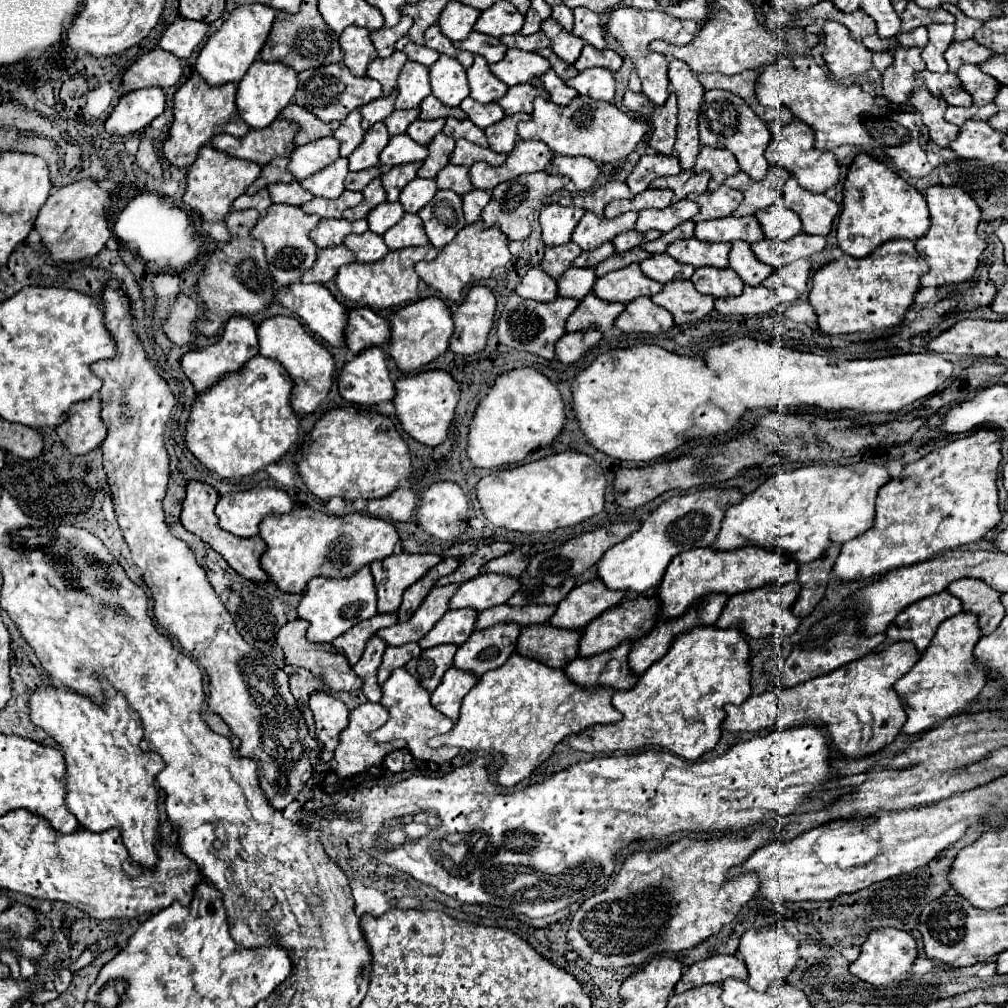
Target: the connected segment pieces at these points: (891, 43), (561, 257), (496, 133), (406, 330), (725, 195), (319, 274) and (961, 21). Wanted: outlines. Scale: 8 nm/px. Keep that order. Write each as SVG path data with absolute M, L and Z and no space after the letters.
M868 35L862 39L862 43L870 49L870 51L890 51L894 49L898 43L896 39L880 39L878 35Z
M572 241L564 243L564 245L558 245L558 247L546 247L546 253L544 253L544 259L542 259L540 267L552 279L560 279L564 275L564 271L572 267L572 261L578 255L580 255L580 247Z
M516 113L512 117L504 117L496 125L490 125L484 131L488 141L490 141L490 149L496 153L510 153L516 145L516 125L520 121L528 121L528 119L532 119L532 115Z
M426 297L422 301L406 305L404 309L396 311L390 317L390 327L392 327L390 355L394 357L394 361L404 373L418 371L430 361L434 361L436 357L444 355L450 347L450 337L454 331L452 313L440 297Z
M722 185L714 193L710 193L710 191L704 195L692 193L692 195L688 195L688 199L700 205L700 213L692 219L694 223L698 223L698 221L710 221L710 219L720 219L720 217L732 215L738 209L738 205L742 203L742 193Z
M344 245L332 247L332 249L320 249L314 267L302 275L302 281L304 283L328 283L330 279L334 279L340 267L350 265L354 261L356 259L352 251L348 251Z
M944 5L944 9L956 17L956 33L954 33L954 41L966 41L966 39L972 39L974 33L982 27L982 21L966 17L956 5Z

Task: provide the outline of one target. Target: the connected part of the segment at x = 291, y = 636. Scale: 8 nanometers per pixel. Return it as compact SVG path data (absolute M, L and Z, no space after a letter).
M296 619L296 621L286 623L286 625L278 631L276 645L282 647L284 657L286 657L286 663L292 665L292 667L308 669L308 671L310 671L312 675L316 675L316 677L324 677L324 683L326 683L332 691L356 691L356 689L360 689L360 687L362 687L362 679L356 677L356 673L354 673L352 667L348 665L346 657L340 655L340 653L334 653L334 649L332 649L330 645L306 641L306 629L308 629L308 623L302 621L302 619Z

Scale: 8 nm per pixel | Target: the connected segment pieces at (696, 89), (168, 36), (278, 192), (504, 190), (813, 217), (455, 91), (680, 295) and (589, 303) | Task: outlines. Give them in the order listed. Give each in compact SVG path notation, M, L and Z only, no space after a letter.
M678 59L670 61L668 79L678 97L678 135L676 135L676 155L680 167L690 171L700 153L698 141L698 113L706 89L698 81L698 75Z
M176 19L160 39L160 47L164 51L174 53L180 59L188 59L192 51L208 37L208 25L204 21L190 21L190 19Z
M294 181L294 183L274 183L274 185L268 187L268 191L270 191L270 197L272 197L274 203L288 203L288 205L300 207L300 205L314 199L308 191L304 191L300 187L298 181Z
M544 171L530 173L530 175L520 175L520 177L512 179L512 181L500 183L492 191L492 199L490 199L490 203L482 211L482 221L488 227L498 225L500 231L508 237L508 241L524 241L530 235L530 231L532 231L528 215L538 207L538 203L544 201L544 197L564 189L568 183L570 183L568 177L554 177L554 175L548 175Z
M794 177L784 183L784 205L792 209L800 221L802 231L808 235L828 235L832 229L832 221L838 213L838 205L826 195L814 195L804 191Z
M440 55L440 59L430 67L430 85L432 95L448 107L458 107L466 97L470 97L466 69L448 55Z
M690 281L666 283L652 301L670 311L676 325L696 323L714 309L714 297L698 293Z
M588 293L576 311L568 317L566 321L566 331L576 333L576 331L588 331L588 329L598 329L602 333L610 331L614 327L614 321L618 315L624 311L624 303L606 303L598 299L594 293Z

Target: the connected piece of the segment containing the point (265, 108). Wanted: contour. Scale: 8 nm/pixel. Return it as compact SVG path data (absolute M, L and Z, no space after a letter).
M256 59L248 69L248 73L242 77L242 81L238 83L238 91L236 91L238 113L252 129L264 129L280 115L280 111L286 105L292 103L296 87L298 87L298 75L296 71L292 71L292 67L284 63L268 63Z

